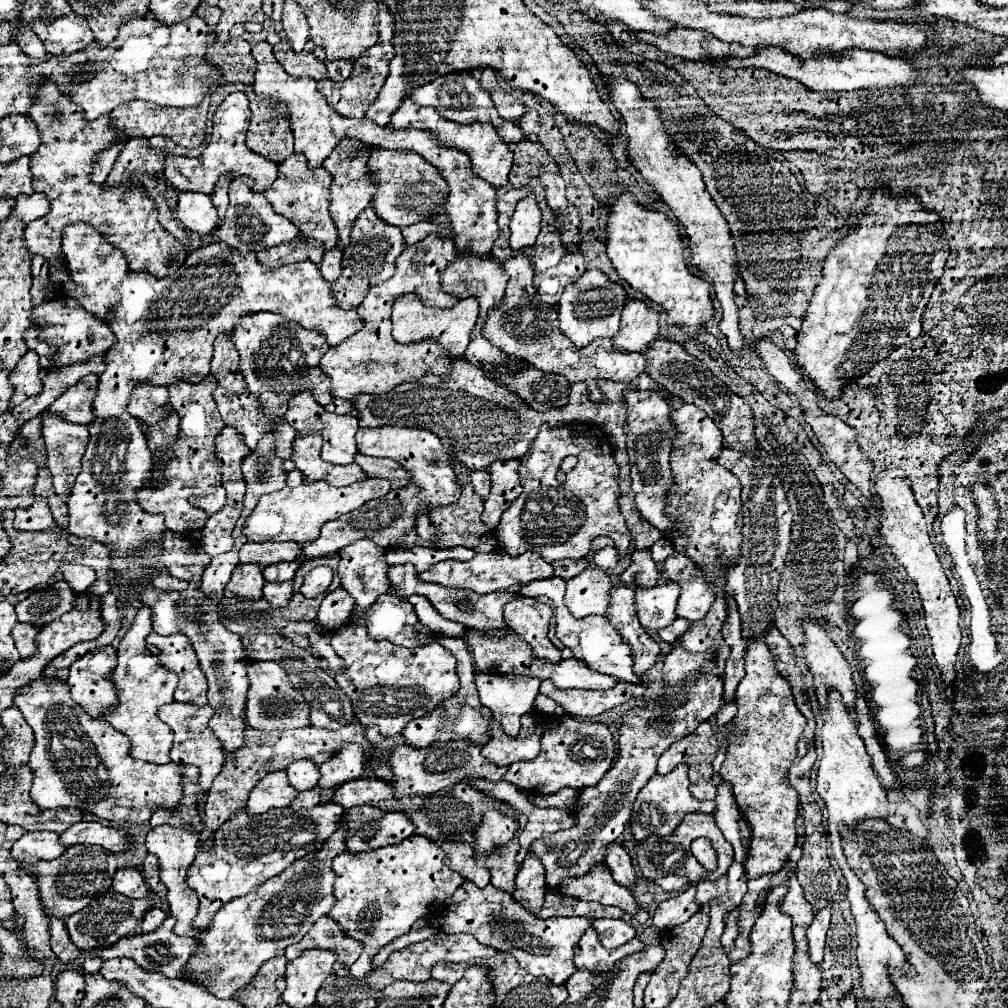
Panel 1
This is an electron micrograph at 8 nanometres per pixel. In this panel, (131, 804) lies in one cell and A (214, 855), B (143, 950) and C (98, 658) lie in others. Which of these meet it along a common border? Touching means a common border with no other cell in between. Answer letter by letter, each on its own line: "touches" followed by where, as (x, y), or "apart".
A: apart
B: apart
C: touches (79, 704)

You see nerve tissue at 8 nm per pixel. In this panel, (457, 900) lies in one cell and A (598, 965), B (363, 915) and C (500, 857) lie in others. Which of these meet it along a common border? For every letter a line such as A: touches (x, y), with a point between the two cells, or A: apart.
A: touches (573, 948)
B: touches (448, 897)
C: touches (501, 888)

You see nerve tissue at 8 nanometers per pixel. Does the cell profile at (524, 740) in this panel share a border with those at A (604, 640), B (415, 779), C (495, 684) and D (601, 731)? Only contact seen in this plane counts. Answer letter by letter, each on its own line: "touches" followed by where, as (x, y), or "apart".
A: apart
B: touches (490, 760)
C: touches (519, 728)
D: touches (539, 748)

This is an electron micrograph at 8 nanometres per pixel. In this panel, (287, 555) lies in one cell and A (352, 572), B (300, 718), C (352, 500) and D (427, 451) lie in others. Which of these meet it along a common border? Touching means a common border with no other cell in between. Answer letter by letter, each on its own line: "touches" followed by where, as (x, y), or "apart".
A: apart
B: apart
C: touches (276, 542)
D: touches (300, 553)

